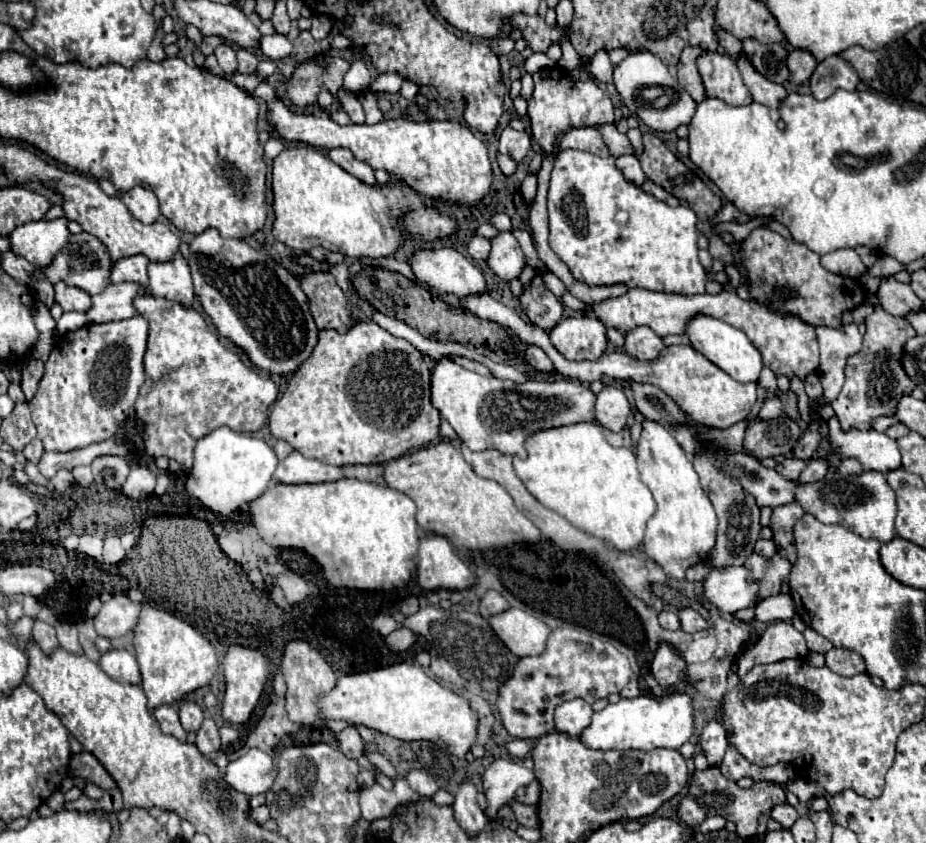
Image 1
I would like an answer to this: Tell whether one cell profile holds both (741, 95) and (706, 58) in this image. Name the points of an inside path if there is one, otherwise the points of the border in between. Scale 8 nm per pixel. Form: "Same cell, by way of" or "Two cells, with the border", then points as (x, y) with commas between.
Same cell, by way of (735, 74), (714, 56)

